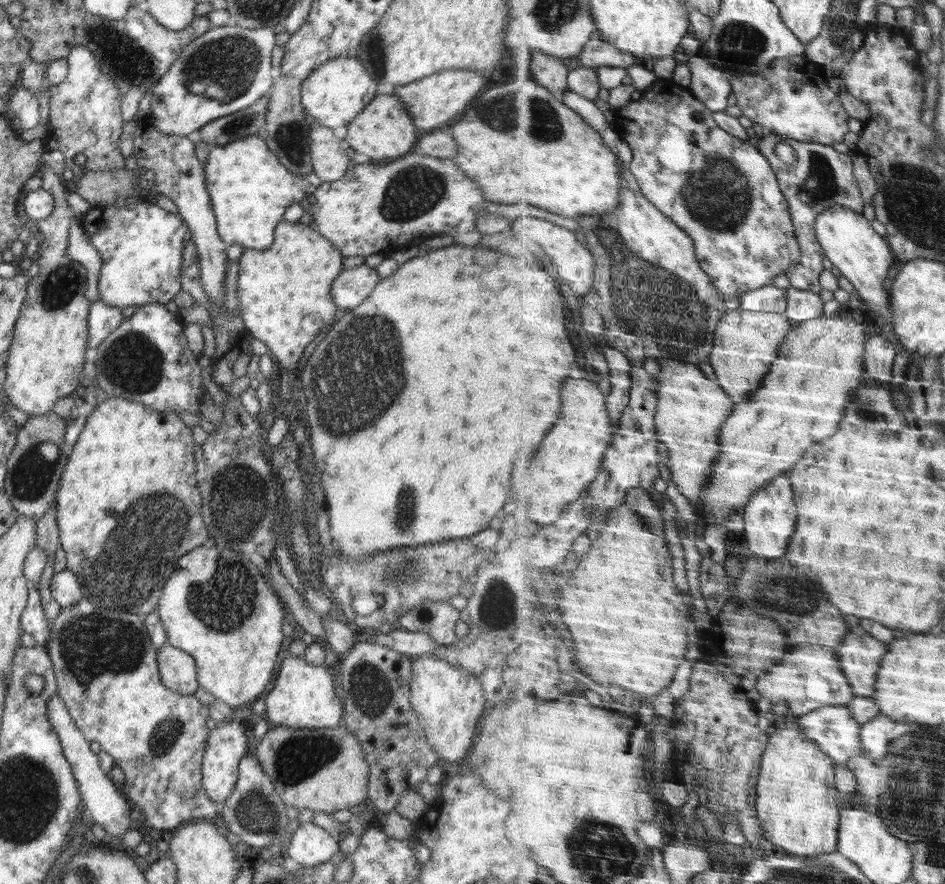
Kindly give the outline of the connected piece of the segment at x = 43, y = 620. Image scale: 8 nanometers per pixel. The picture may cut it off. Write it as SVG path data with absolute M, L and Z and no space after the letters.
M30 586L28 590L27 605L24 607L24 614L20 616L20 629L22 634L32 636L38 645L46 644L47 636L50 635L48 617L42 609L40 590L37 586Z

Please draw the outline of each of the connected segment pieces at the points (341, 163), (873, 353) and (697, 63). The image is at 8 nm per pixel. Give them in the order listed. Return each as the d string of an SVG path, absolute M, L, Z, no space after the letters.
M318 121L309 128L310 156L313 171L322 182L339 181L351 167L344 141L334 136L333 129Z
M870 336L866 345L866 374L870 381L878 380L892 384L894 380L894 362L898 358L896 346L884 336Z
M693 56L688 62L693 81L689 87L699 100L714 112L726 111L728 98L733 94L732 80L726 77L726 72L712 64L709 59Z

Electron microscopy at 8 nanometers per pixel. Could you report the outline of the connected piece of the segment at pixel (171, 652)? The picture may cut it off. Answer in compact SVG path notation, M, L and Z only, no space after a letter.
M164 644L157 649L158 672L162 685L180 695L194 695L200 689L195 660L187 652Z

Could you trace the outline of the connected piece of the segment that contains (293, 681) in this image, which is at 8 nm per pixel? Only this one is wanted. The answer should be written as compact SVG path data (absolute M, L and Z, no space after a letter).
M288 655L280 664L280 672L274 688L266 696L264 717L273 726L285 726L304 729L324 729L338 727L343 715L340 693L332 681L329 668L314 666L303 657Z

